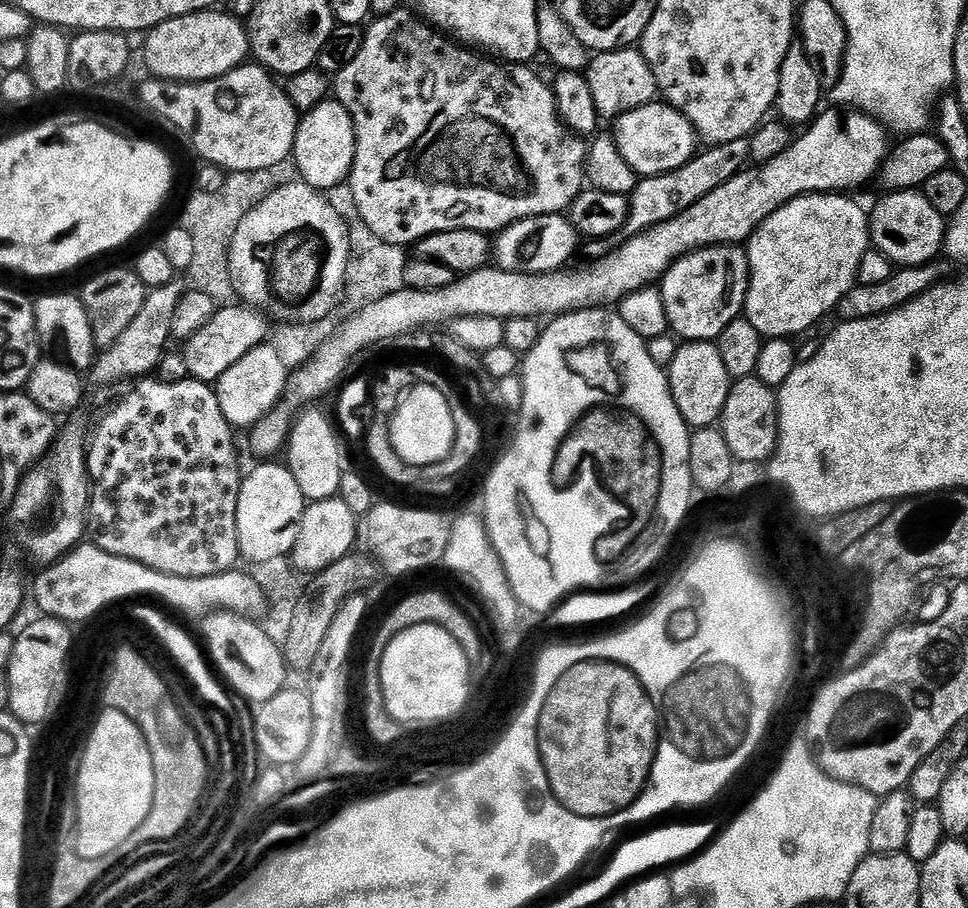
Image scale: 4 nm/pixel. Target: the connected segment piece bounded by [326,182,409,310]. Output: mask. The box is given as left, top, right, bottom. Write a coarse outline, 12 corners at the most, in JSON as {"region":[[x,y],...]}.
{"region":[[351,183],[327,189],[350,238],[346,304],[401,292],[409,257],[360,221]]}

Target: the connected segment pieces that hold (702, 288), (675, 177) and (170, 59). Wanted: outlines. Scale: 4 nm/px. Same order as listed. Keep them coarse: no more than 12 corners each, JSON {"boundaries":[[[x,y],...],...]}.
{"boundaries":[[[740,246],[699,248],[658,287],[681,341],[719,341],[743,313]],[[736,148],[643,177],[623,231],[638,236],[726,183]],[[191,12],[147,33],[157,80],[213,80],[250,56],[245,21]]]}

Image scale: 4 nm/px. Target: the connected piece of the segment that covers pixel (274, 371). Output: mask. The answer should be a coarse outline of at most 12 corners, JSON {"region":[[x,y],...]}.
{"region":[[271,343],[215,381],[222,414],[255,427],[290,383]]}

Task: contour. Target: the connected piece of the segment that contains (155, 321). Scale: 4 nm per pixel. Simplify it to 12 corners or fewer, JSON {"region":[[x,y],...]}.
{"region":[[153,288],[94,365],[100,380],[155,373],[186,288]]}

